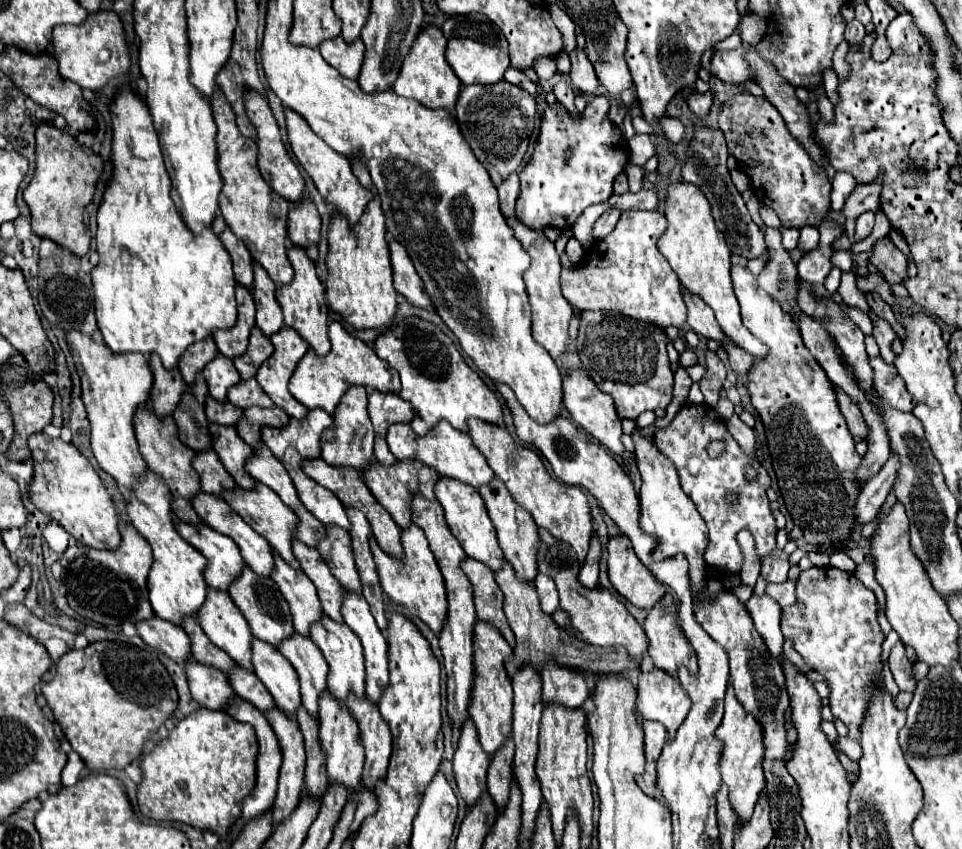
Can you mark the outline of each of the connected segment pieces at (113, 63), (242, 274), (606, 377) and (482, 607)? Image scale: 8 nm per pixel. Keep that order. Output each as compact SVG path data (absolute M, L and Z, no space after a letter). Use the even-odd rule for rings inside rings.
M99 10L97 14L89 14L89 18L79 26L55 26L53 50L61 76L87 90L101 90L109 80L125 76L131 70L131 56L123 22L113 10ZM101 52L109 52L109 58L101 60Z
M215 218L213 222L213 232L215 236L223 242L225 250L229 252L231 260L233 260L233 272L235 272L235 280L245 286L247 290L253 290L253 258L249 254L249 250L245 248L245 244L235 238L235 234L231 230L227 230L227 224L223 222L223 218Z
M591 310L581 314L579 358L597 388L613 396L619 418L635 420L641 412L667 408L673 400L673 370L667 356L667 342L665 332L649 322Z
M471 558L463 560L463 572L473 584L477 618L481 622L495 626L503 634L503 638L509 642L509 646L515 646L515 636L503 614L503 592L495 580L495 572L483 562L477 562Z

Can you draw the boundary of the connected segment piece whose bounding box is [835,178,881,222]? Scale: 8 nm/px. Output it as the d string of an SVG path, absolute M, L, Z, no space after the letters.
M879 178L871 184L859 184L847 198L845 206L839 212L835 212L837 220L839 222L857 220L867 210L879 210L879 190L881 190Z

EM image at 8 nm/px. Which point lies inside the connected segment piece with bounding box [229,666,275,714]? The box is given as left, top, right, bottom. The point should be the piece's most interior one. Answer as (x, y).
(247, 685)

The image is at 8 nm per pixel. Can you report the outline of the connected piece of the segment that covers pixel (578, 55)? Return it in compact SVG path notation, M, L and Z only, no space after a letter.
M585 50L579 52L569 52L571 58L571 74L569 80L573 84L573 88L585 96L593 96L599 92L599 78L591 66L591 62L587 60Z

